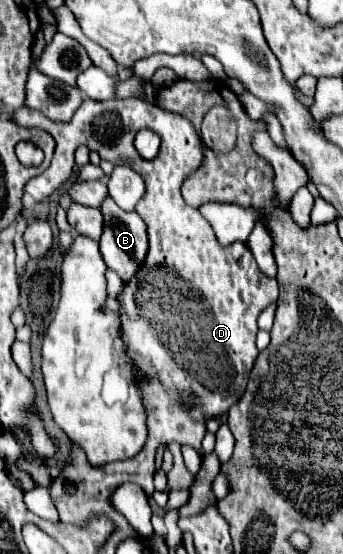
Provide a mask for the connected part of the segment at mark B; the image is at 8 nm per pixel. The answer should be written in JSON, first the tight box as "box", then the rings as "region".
{"box":[100,195,148,281],"region":[[[108,195],[102,203],[102,215],[104,215],[104,233],[100,237],[100,253],[104,257],[104,263],[108,269],[116,271],[122,281],[128,281],[138,267],[144,263],[146,251],[148,251],[148,235],[146,235],[146,223],[136,211],[124,211],[120,209],[114,199]]]}

